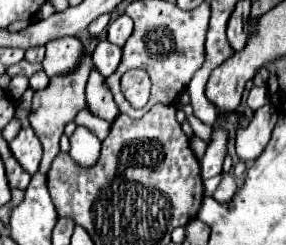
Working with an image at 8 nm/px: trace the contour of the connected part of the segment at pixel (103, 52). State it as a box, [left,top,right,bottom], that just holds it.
[93,39,121,77]

